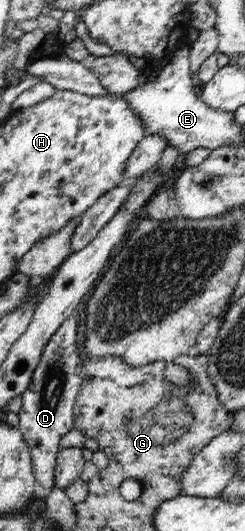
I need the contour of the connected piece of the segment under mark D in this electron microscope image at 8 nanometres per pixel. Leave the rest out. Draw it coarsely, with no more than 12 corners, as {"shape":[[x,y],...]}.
{"shape":[[70,316],[21,394],[18,429],[32,471],[54,486],[59,442],[83,384]]}

